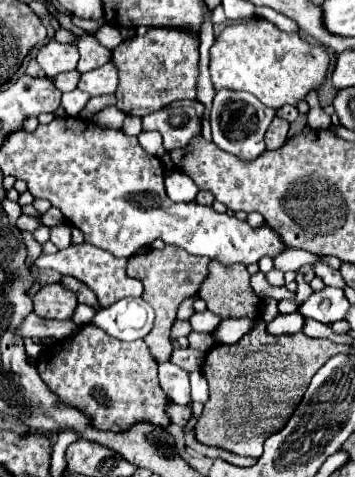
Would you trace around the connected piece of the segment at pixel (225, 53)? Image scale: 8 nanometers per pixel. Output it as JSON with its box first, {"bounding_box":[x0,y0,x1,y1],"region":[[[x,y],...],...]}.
{"bounding_box":[211,16,329,108],"region":[[[253,16],[241,24],[227,26],[211,46],[211,82],[215,88],[245,90],[257,96],[265,106],[281,108],[285,104],[297,106],[309,90],[325,80],[329,54],[323,46],[303,40],[299,34],[281,32],[265,18]]]}

